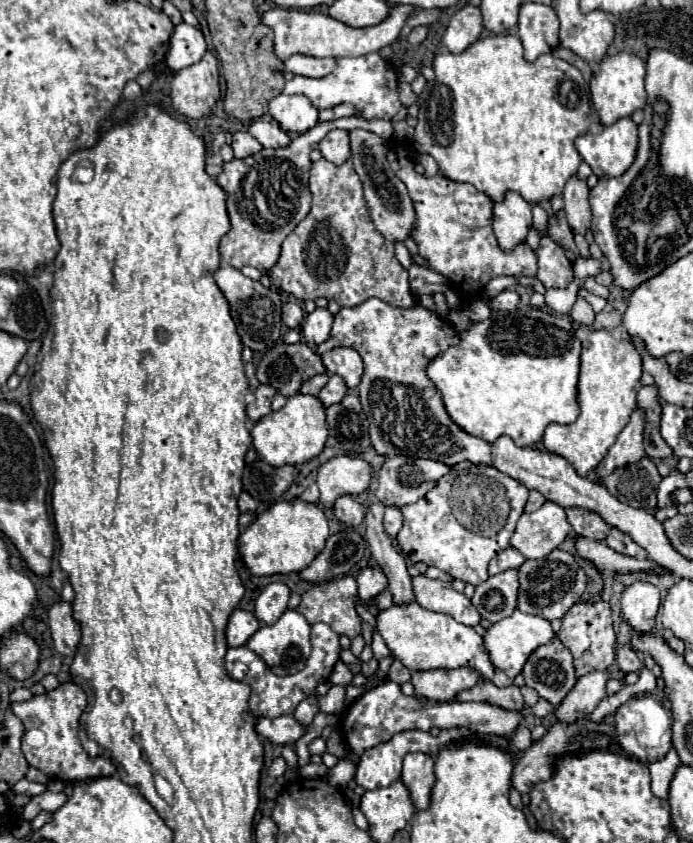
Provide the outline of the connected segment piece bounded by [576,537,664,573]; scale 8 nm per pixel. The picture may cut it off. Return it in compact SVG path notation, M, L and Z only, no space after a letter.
M576 537L576 549L578 555L582 559L588 559L594 563L596 569L602 569L606 573L630 573L630 571L656 571L656 573L664 573L662 567L658 567L654 561L638 561L626 555L620 555L616 551L612 551L610 547L606 547L604 543L598 541L590 541L584 537Z

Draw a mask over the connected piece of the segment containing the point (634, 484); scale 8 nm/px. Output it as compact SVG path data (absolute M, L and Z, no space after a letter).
M644 457L638 463L614 469L600 481L614 497L618 497L618 501L636 509L650 511L656 507L656 487L660 479L662 477L654 461L650 457Z

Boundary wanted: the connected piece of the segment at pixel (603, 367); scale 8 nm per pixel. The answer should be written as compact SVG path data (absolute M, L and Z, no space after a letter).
M592 329L588 333L588 337L582 341L582 363L580 363L580 383L578 383L578 403L580 403L580 415L574 423L570 425L558 425L558 423L550 423L544 431L542 443L550 453L556 453L560 457L564 457L578 475L586 477L588 471L596 469L598 463L606 457L608 449L616 443L620 431L628 425L630 421L630 413L636 409L636 395L640 385L640 377L642 377L642 357L636 351L636 347L632 345L632 341L626 339L618 339L614 337L610 331L606 329Z

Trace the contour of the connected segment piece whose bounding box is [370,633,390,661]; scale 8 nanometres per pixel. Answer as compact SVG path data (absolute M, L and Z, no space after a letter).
M374 633L372 635L372 643L370 643L370 647L372 647L372 651L374 651L374 657L380 661L380 659L384 659L388 653L390 653L390 649L386 647L386 643L384 643L384 639L378 635L378 633Z

